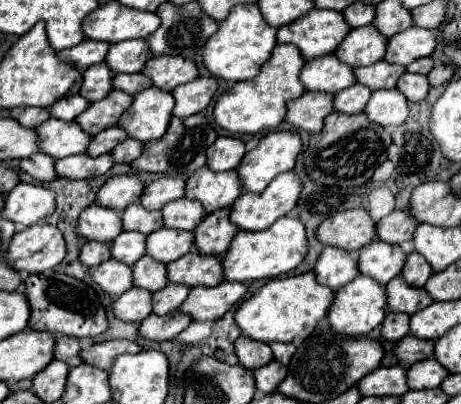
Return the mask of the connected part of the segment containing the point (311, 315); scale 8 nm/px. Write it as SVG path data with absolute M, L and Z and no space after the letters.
M303 273L303 275L293 275L293 277L283 277L283 279L271 279L267 285L263 285L253 297L245 299L237 313L235 321L241 327L243 335L263 341L263 343L293 343L293 341L305 341L317 323L327 317L329 307L333 305L335 291L317 283L315 273Z

